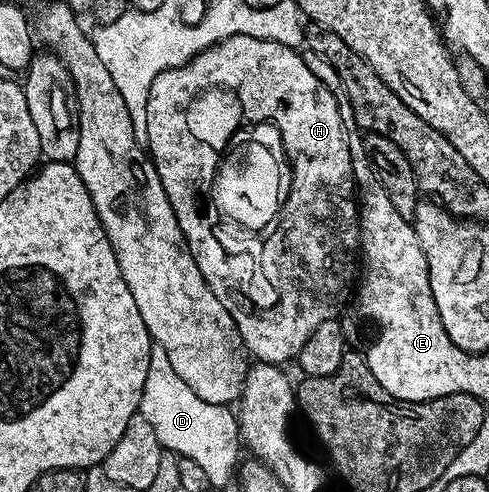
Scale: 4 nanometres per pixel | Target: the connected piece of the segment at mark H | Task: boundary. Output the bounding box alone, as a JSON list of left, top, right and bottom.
[142,35,362,365]

